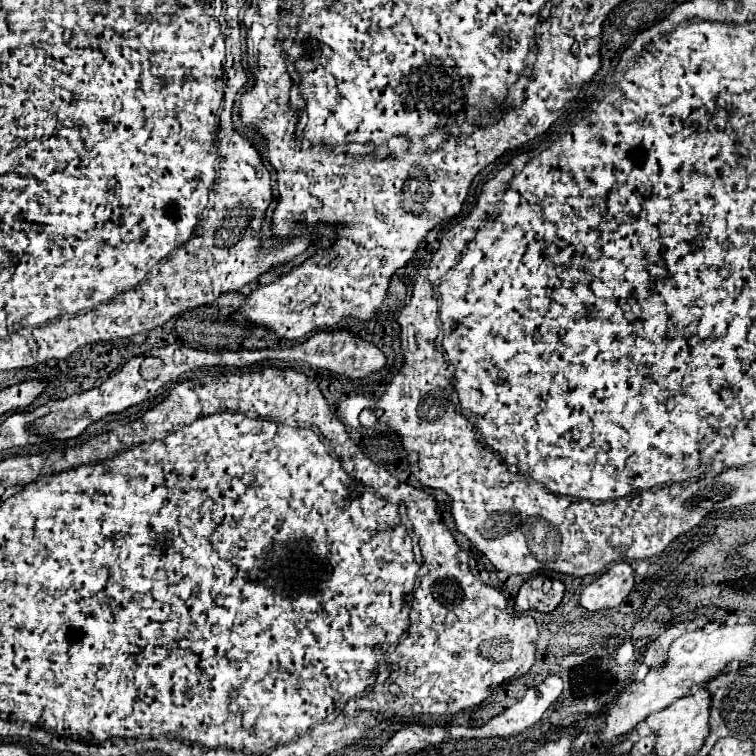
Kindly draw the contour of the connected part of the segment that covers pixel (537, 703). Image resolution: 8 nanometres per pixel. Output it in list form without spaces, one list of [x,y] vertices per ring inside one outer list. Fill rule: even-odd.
[[[549,676],[535,688],[529,688],[527,694],[515,702],[511,708],[503,710],[499,716],[491,718],[487,724],[479,728],[467,728],[467,740],[471,738],[507,738],[523,732],[533,726],[543,712],[557,700],[563,690],[563,682],[559,676]]]

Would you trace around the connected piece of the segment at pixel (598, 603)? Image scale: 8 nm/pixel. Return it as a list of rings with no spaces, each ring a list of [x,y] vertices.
[[[627,562],[613,564],[605,574],[581,592],[581,606],[589,612],[619,606],[633,588],[633,568]]]

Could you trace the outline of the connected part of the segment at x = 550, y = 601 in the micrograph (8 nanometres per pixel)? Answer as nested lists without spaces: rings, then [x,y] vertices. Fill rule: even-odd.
[[[535,576],[529,578],[521,588],[515,598],[515,610],[525,612],[525,610],[537,610],[537,612],[553,612],[559,602],[563,600],[563,582],[561,580],[551,580],[547,576]]]

